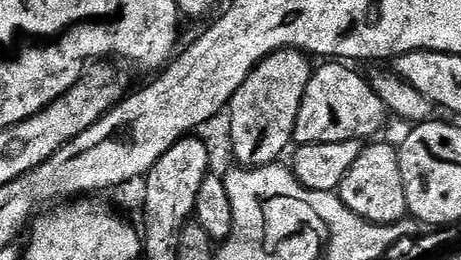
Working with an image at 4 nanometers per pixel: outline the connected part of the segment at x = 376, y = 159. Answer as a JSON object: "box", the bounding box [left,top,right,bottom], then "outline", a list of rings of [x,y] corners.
{"box":[339,141,409,223],"outline":[[[373,141],[362,150],[361,156],[343,177],[339,194],[343,205],[368,223],[398,223],[406,218],[409,206],[407,193],[403,193],[403,173],[399,169],[398,148],[389,143]]]}

